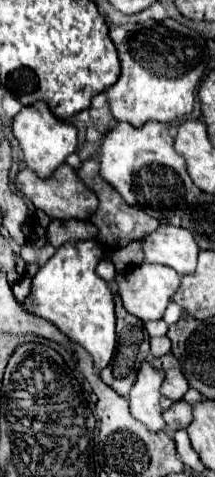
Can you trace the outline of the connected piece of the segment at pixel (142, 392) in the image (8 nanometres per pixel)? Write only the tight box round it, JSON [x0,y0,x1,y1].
[129,362,165,432]

